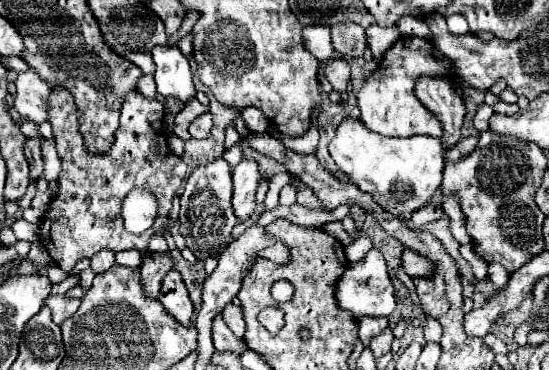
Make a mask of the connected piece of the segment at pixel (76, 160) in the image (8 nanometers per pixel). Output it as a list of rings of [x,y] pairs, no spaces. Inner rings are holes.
[[[60,86],[52,88],[48,100],[48,122],[54,130],[62,172],[58,176],[58,196],[52,200],[40,226],[40,244],[64,272],[74,268],[78,260],[92,258],[104,248],[112,252],[138,248],[144,252],[150,238],[166,230],[172,200],[186,178],[188,166],[178,156],[170,154],[162,118],[164,106],[156,98],[146,98],[138,90],[126,94],[114,146],[108,154],[92,156],[86,152],[82,136],[78,134],[78,112],[72,94]],[[132,188],[150,188],[158,202],[162,202],[162,214],[142,236],[126,232],[120,218],[120,202]]]

